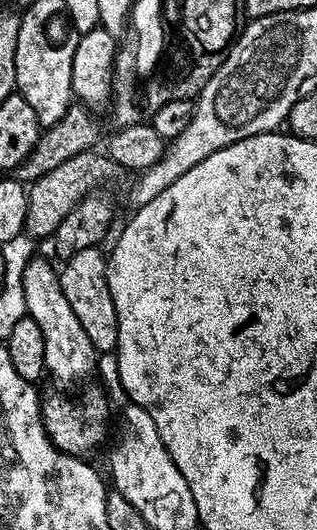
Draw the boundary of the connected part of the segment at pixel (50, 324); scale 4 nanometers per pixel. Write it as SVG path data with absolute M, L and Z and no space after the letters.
M40 258L30 260L23 274L23 292L26 313L32 320L39 322L39 330L43 330L46 373L50 377L53 375L61 384L77 384L87 379L99 356L93 351L91 338L87 338L83 326L79 326L79 318L75 318L67 297L63 295L58 269L53 269Z

